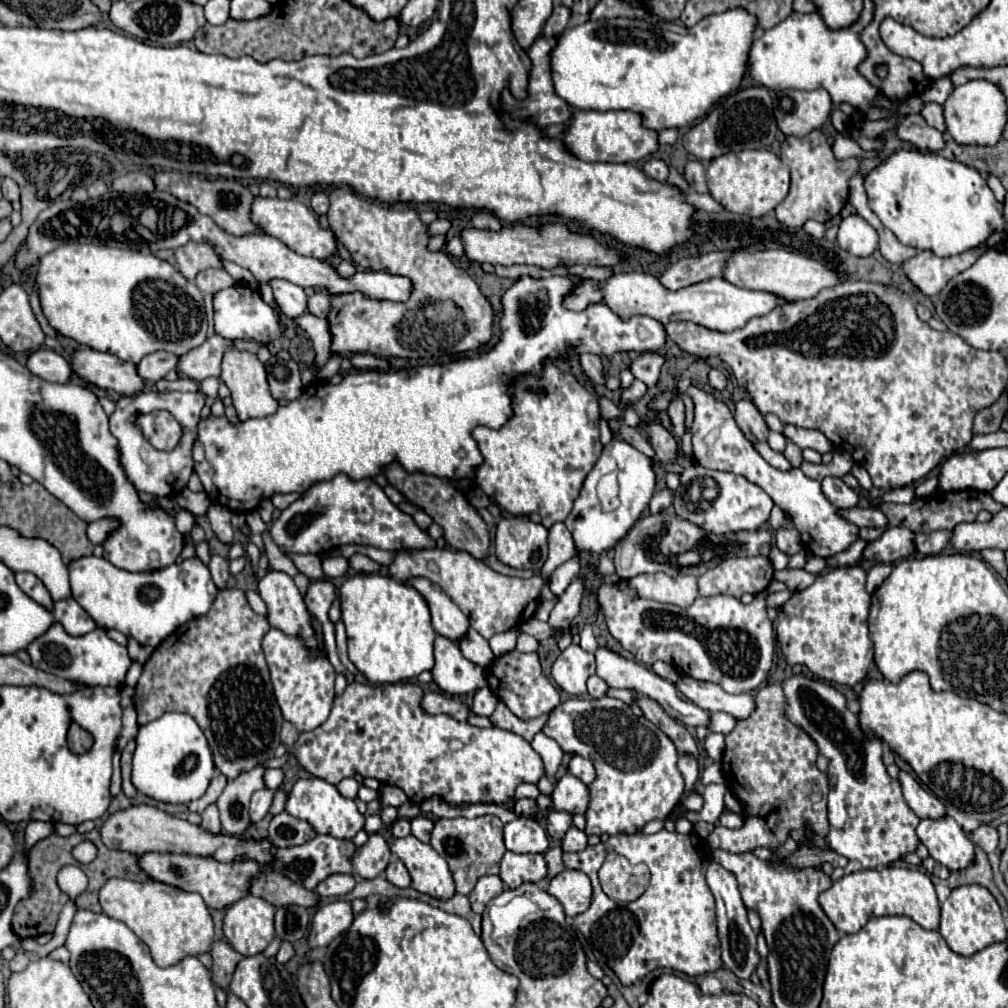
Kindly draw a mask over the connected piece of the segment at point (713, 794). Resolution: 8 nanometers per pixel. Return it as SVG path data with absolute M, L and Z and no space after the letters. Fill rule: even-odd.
M709 784L709 786L705 786L705 790L703 790L703 798L705 798L703 810L697 812L695 816L689 816L689 812L687 812L685 818L689 818L691 822L695 822L695 820L717 822L723 812L723 796L725 796L725 792L727 792L725 784Z

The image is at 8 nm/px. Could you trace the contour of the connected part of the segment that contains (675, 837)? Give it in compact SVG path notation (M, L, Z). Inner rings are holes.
M665 828L655 834L617 834L611 836L607 842L601 842L597 846L587 846L581 852L565 852L563 862L567 868L581 870L591 878L593 884L593 902L589 910L583 914L577 914L573 918L573 926L581 930L581 934L595 946L595 950L605 958L605 964L617 974L623 986L635 984L639 978L649 974L655 968L673 968L679 972L685 972L687 976L699 976L715 972L723 966L721 962L721 946L717 936L717 922L715 922L715 900L713 894L705 882L705 870L711 862L711 850L703 838L699 838L695 832L679 834L679 832L667 832ZM609 852L617 852L631 860L631 864L645 862L651 872L651 884L649 888L633 902L621 906L615 904L599 886L597 872Z

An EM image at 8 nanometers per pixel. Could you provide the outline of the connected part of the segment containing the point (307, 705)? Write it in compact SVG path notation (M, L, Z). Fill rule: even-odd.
M271 628L265 634L263 652L271 670L271 684L283 718L289 720L299 732L311 732L321 726L327 720L335 698L333 682L337 674L329 660L325 656L319 656L317 650L307 648L303 638L283 634L277 628Z

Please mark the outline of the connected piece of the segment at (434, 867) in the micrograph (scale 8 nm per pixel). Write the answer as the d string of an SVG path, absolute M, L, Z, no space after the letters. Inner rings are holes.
M415 836L391 838L391 852L407 866L411 874L411 886L435 898L451 898L455 884L447 862L429 844L419 842Z

